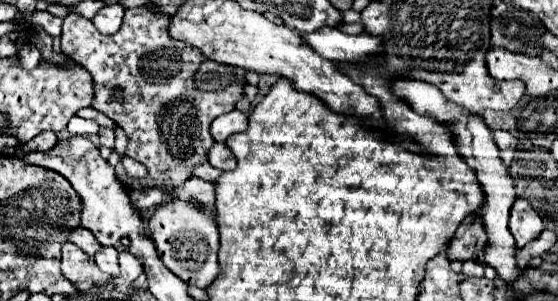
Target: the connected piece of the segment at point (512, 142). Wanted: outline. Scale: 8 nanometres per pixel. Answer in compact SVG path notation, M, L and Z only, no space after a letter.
M492 130L494 141L499 149L516 149L518 140L504 130Z

